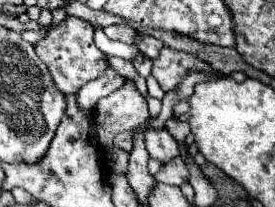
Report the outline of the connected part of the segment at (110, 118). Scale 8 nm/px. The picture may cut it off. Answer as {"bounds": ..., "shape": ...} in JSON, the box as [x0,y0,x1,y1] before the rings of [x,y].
{"bounds":[94,80,150,150],"shape":[[[126,80],[116,92],[96,104],[94,120],[98,126],[100,144],[106,150],[112,150],[112,140],[118,132],[132,132],[148,126],[150,116],[146,98],[136,90],[132,80]]]}

